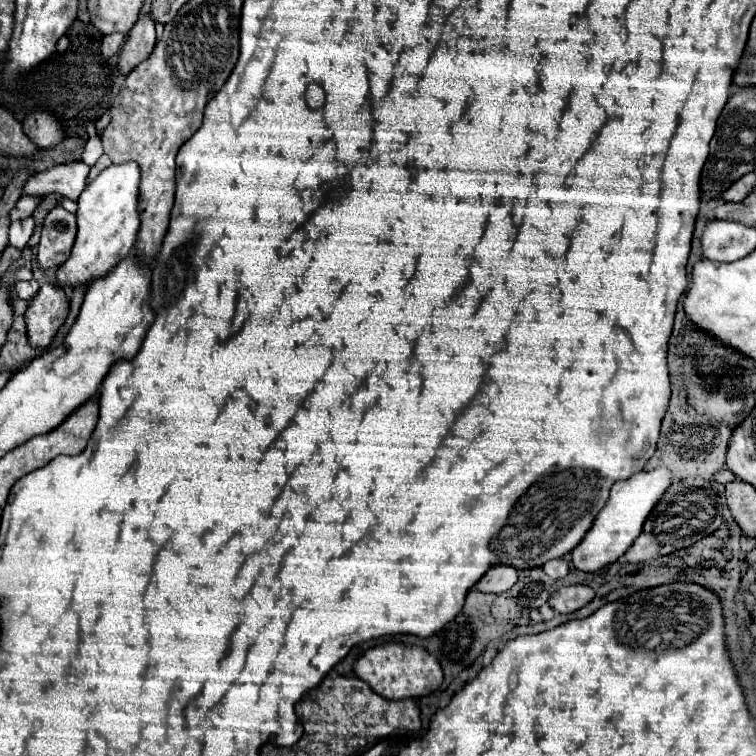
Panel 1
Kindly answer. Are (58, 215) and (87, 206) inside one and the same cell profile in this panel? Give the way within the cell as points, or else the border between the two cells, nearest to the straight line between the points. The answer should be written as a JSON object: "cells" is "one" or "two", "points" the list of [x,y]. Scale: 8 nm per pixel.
{"cells":"two","points":[[57,270],[70,257],[72,246],[74,245],[77,236],[77,218],[75,214]]}

